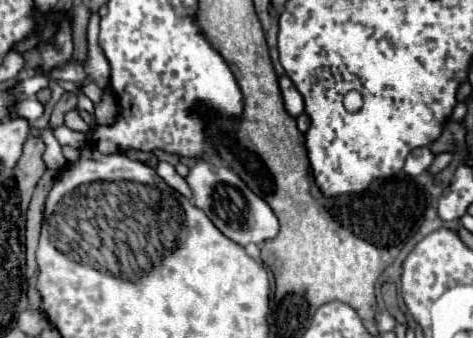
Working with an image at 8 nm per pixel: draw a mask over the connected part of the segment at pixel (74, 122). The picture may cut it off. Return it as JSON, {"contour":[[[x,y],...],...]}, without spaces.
{"contour":[[[73,109],[73,111],[69,111],[69,113],[65,115],[65,125],[67,125],[69,129],[73,129],[73,131],[89,133],[89,125],[81,119],[81,115],[79,115],[79,111],[77,111],[77,109]]]}

